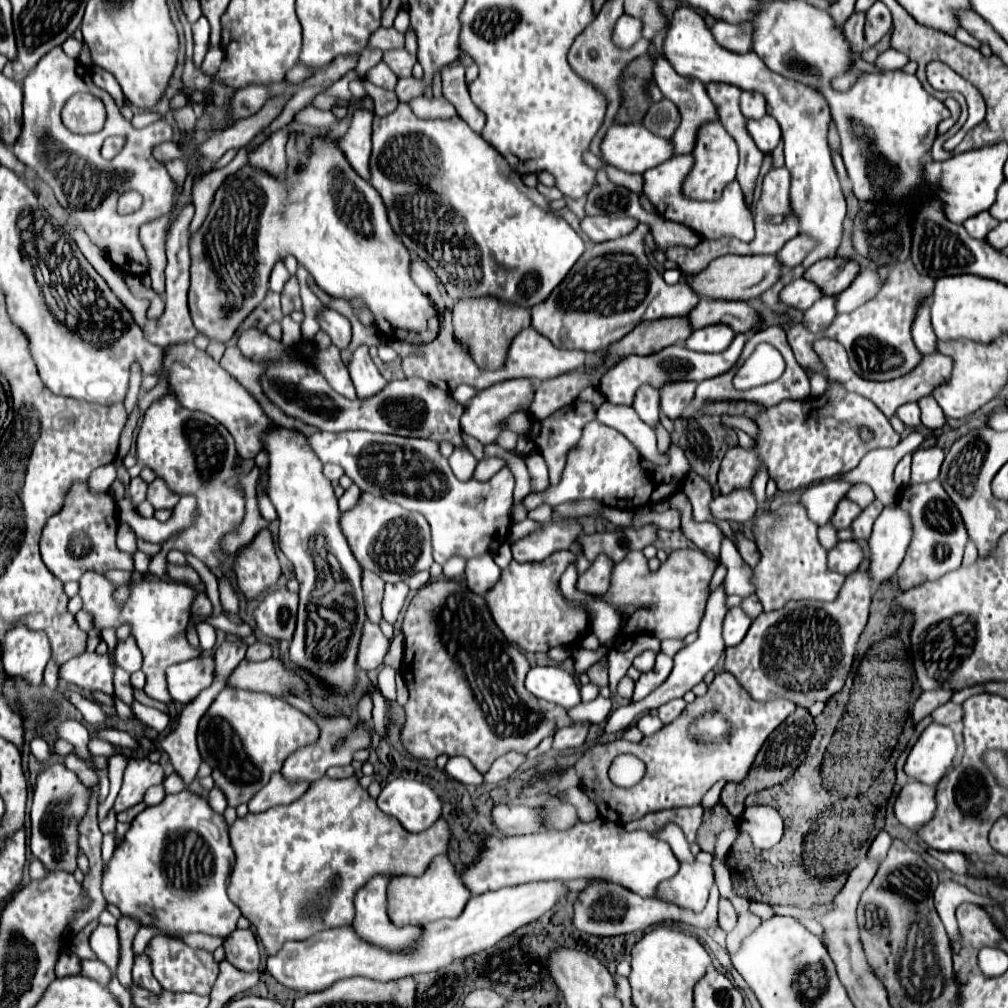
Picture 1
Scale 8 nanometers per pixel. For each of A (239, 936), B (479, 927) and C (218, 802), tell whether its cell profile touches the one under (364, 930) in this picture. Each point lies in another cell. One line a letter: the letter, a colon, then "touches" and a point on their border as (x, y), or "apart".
A: apart
B: touches (380, 946)
C: apart

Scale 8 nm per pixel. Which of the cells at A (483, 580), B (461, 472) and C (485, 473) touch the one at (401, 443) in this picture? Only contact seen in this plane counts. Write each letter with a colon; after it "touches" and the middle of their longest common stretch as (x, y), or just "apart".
A: touches (479, 555)
B: touches (455, 475)
C: touches (490, 478)

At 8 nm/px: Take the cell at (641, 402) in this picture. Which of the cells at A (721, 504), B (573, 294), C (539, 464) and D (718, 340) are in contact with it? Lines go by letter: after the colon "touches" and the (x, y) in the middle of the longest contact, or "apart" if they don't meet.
A: apart
B: apart
C: apart
D: apart

